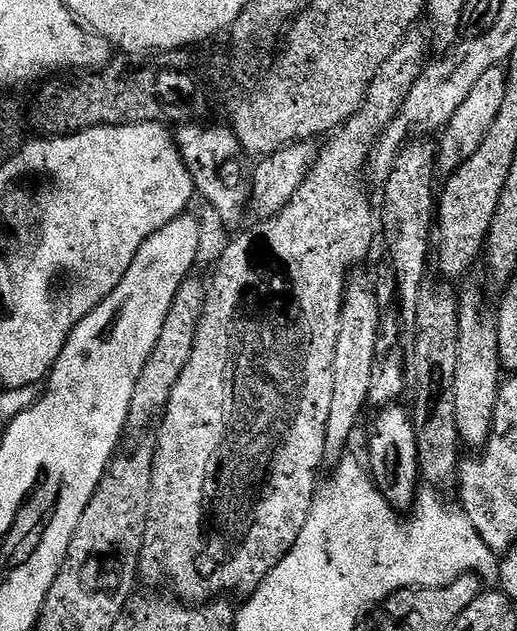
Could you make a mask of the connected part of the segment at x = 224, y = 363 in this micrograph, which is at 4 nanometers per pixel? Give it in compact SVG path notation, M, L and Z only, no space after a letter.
M410 31L406 33L404 39L399 43L399 47L395 47L395 51L391 51L391 55L387 55L387 63L383 63L383 67L379 67L379 71L375 71L375 79L371 83L371 87L365 93L365 102L361 104L361 110L355 114L350 120L346 121L340 129L336 130L333 142L329 146L322 148L317 155L317 161L313 165L313 169L306 175L305 182L295 192L294 198L291 199L285 207L283 207L277 217L272 217L264 223L257 223L253 226L254 229L249 229L246 233L241 233L225 250L221 253L221 258L217 261L217 270L213 273L212 283L208 286L208 297L205 301L205 309L202 311L201 321L198 323L197 334L194 337L194 349L191 351L190 361L183 368L182 374L179 375L178 382L175 383L174 389L170 393L170 399L163 408L163 415L165 418L161 421L161 430L157 433L157 445L155 444L155 452L153 455L153 474L151 475L151 499L149 500L149 518L145 524L145 542L141 545L141 563L139 566L139 573L142 578L145 577L149 581L166 581L171 588L174 589L176 600L182 603L188 603L193 607L200 607L214 599L220 598L222 595L229 595L225 593L245 593L244 595L252 595L258 587L263 583L266 575L273 570L284 557L287 551L291 551L291 547L295 543L295 539L299 539L299 531L303 531L303 523L307 519L307 515L311 511L311 503L313 502L313 494L319 488L319 476L317 472L321 469L321 464L327 458L327 446L325 440L327 439L327 415L331 415L331 397L334 394L334 380L332 378L333 364L335 363L335 349L336 337L339 335L339 323L341 308L344 305L345 291L347 288L347 280L345 281L345 272L352 267L356 261L361 261L373 249L373 209L369 206L369 197L365 194L365 189L361 186L361 172L367 169L371 161L371 154L373 146L376 145L377 140L380 139L382 131L388 127L397 116L397 112L401 109L402 103L407 99L407 95L411 91L411 87L419 79L422 69L427 64L427 56L425 52L428 51L429 45L425 42L425 37L418 31Z

